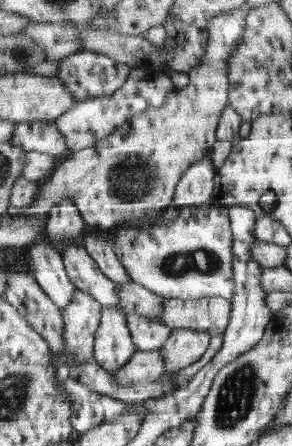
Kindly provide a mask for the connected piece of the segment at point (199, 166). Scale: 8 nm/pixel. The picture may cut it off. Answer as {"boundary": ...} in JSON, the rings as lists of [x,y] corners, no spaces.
{"boundary":[[[211,155],[191,164],[177,184],[173,206],[189,208],[213,200],[213,175]]]}

